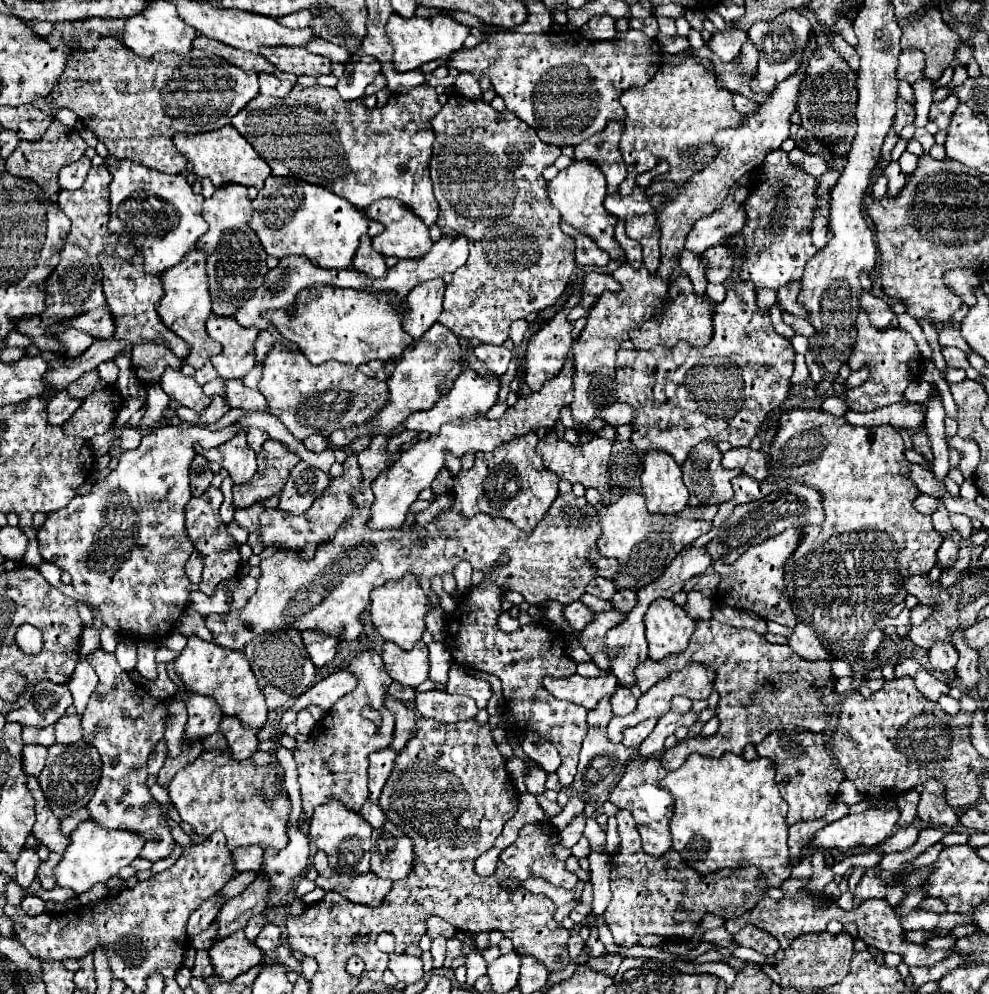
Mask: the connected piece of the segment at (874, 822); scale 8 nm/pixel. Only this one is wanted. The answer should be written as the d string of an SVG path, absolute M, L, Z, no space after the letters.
M880 808L880 818L870 818L870 810L862 814L848 814L826 828L822 828L806 848L812 850L838 850L840 854L848 854L856 848L874 848L888 836L898 822L898 810L884 812Z

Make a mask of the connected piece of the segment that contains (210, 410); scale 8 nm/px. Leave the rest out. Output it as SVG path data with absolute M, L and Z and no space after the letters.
M212 398L210 406L200 414L198 422L200 422L200 424L212 424L212 422L218 422L226 412L228 412L226 402L222 402L222 398Z

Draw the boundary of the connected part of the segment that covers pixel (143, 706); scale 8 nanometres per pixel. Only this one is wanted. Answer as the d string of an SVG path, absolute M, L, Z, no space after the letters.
M96 650L88 656L88 662L94 666L100 680L84 710L82 728L84 740L98 748L104 766L98 790L86 808L96 822L102 822L110 828L126 826L126 830L142 834L146 838L142 856L152 862L162 860L172 852L176 842L170 832L170 814L164 810L166 806L158 804L146 786L146 762L158 740L164 736L168 710L164 702L152 698L144 688L132 684L128 672L118 666L114 654Z

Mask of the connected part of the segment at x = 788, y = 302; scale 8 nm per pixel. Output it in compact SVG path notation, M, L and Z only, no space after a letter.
M790 282L778 290L778 302L784 306L788 314L806 318L806 312L798 306L798 292L800 292L800 282Z

